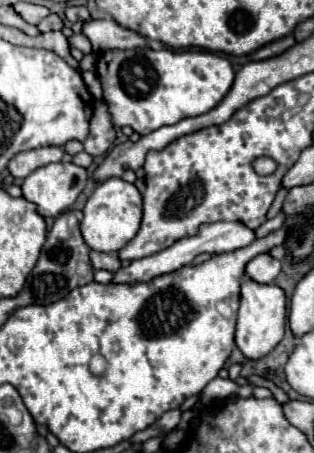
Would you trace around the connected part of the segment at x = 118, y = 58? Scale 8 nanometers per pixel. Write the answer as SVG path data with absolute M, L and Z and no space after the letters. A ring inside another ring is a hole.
M147 47L103 53L97 63L97 73L113 125L129 125L141 137L159 127L175 125L181 119L215 109L229 93L235 77L231 63L221 55L201 51L177 53L169 49L153 51Z

